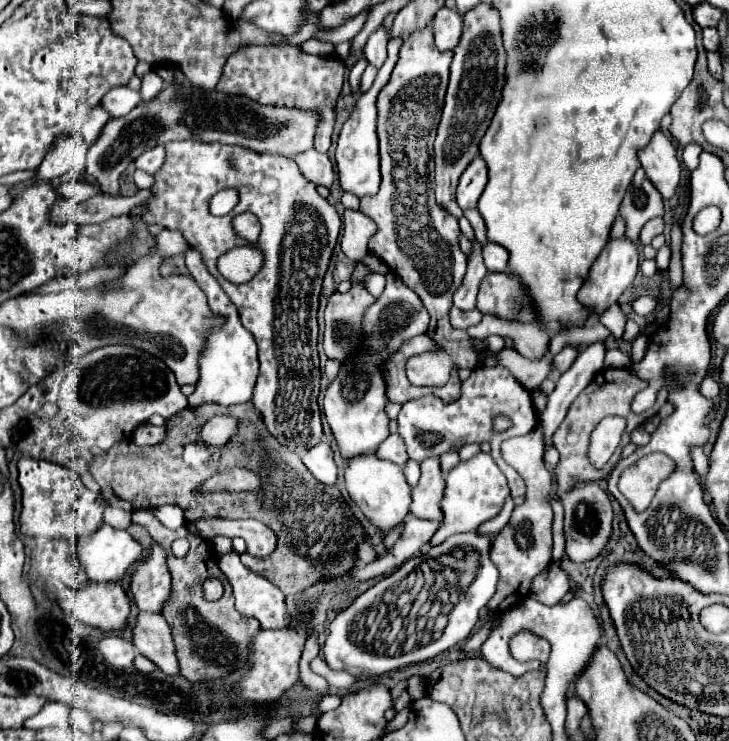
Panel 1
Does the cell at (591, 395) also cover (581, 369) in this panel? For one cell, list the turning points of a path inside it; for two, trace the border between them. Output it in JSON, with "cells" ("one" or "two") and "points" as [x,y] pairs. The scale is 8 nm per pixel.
{"cells":"two","points":[[554,446],[553,435],[563,422],[571,403],[587,387],[590,380],[604,368]]}

